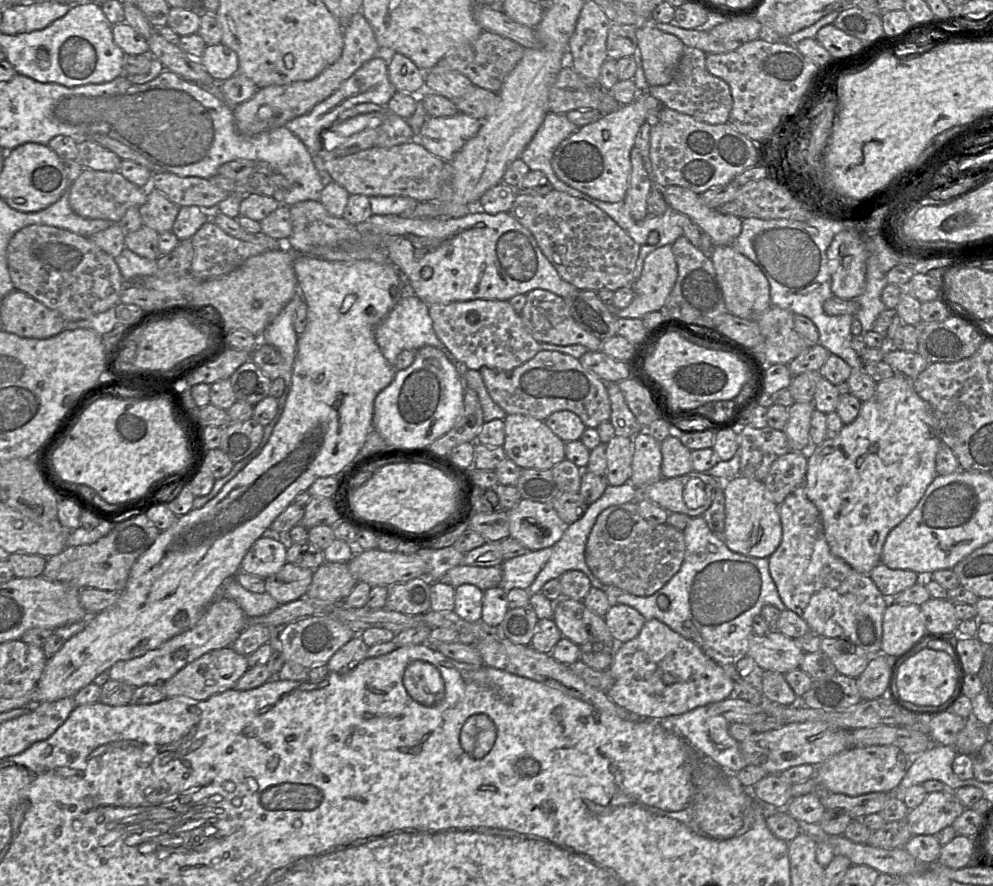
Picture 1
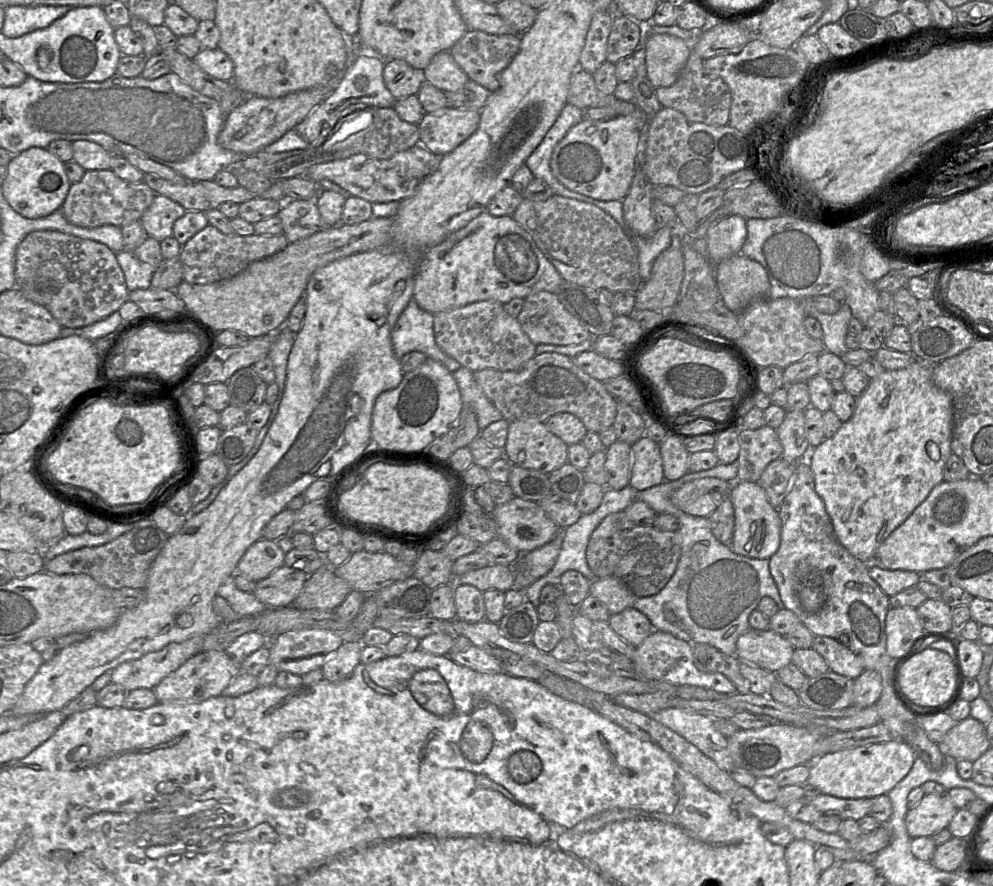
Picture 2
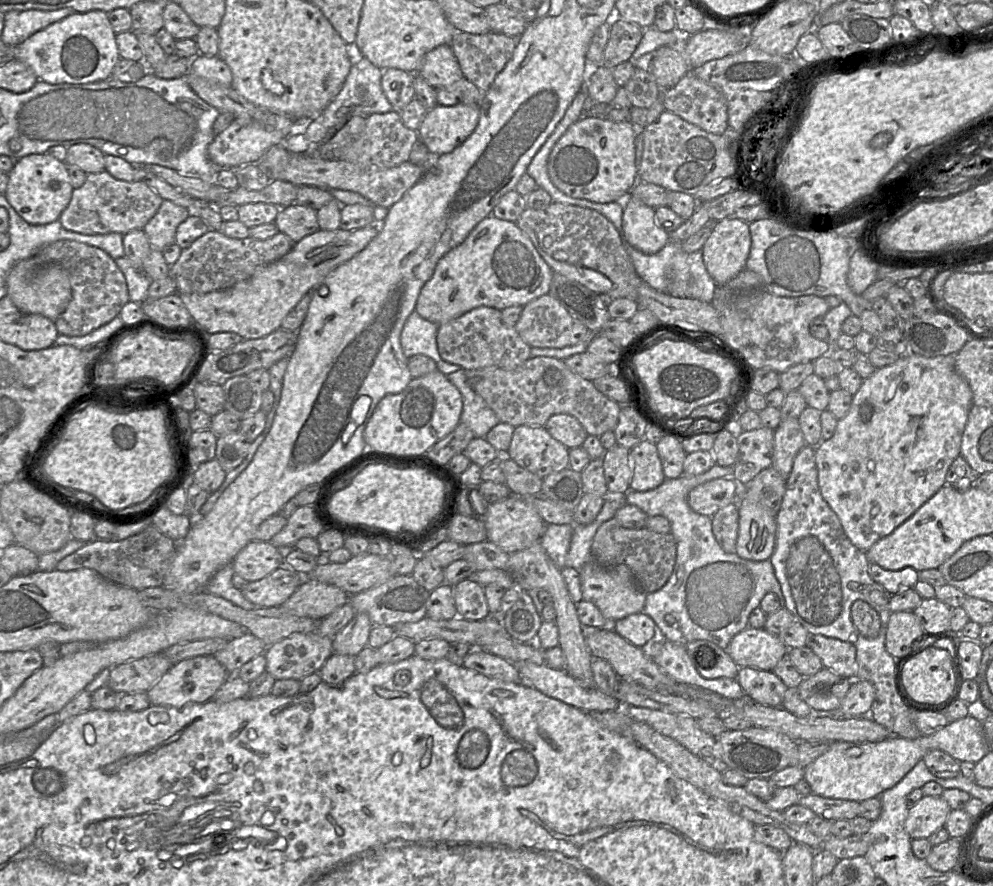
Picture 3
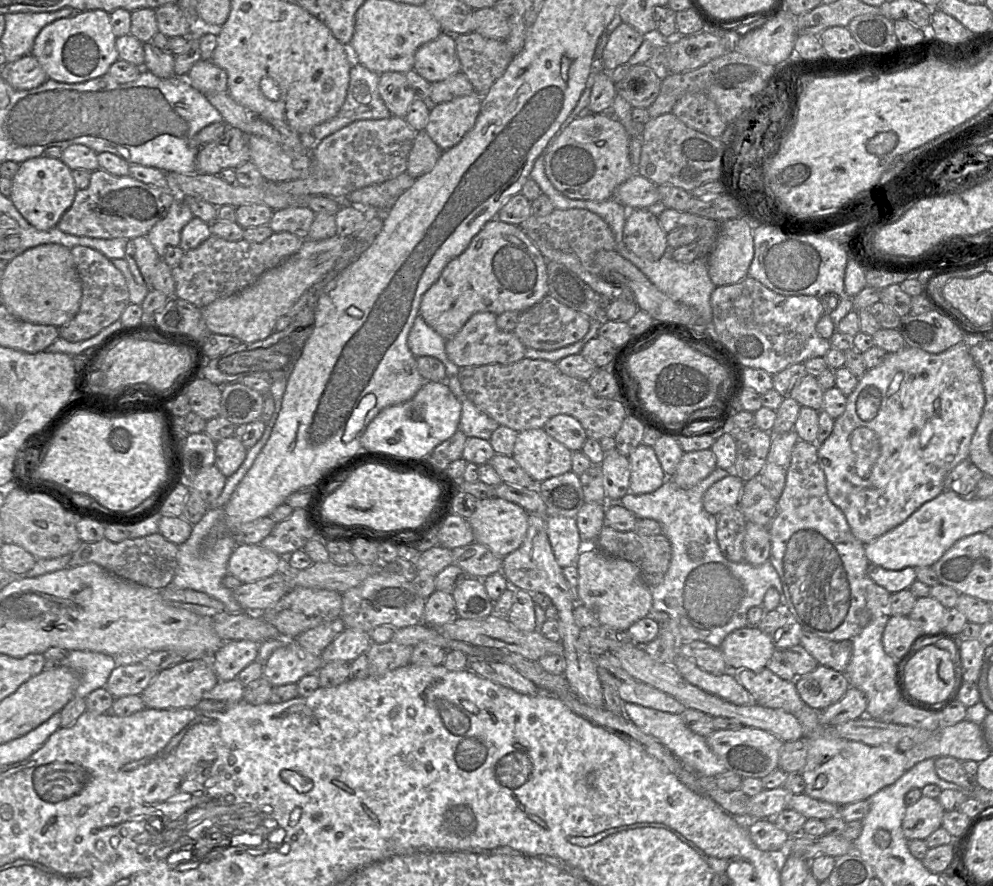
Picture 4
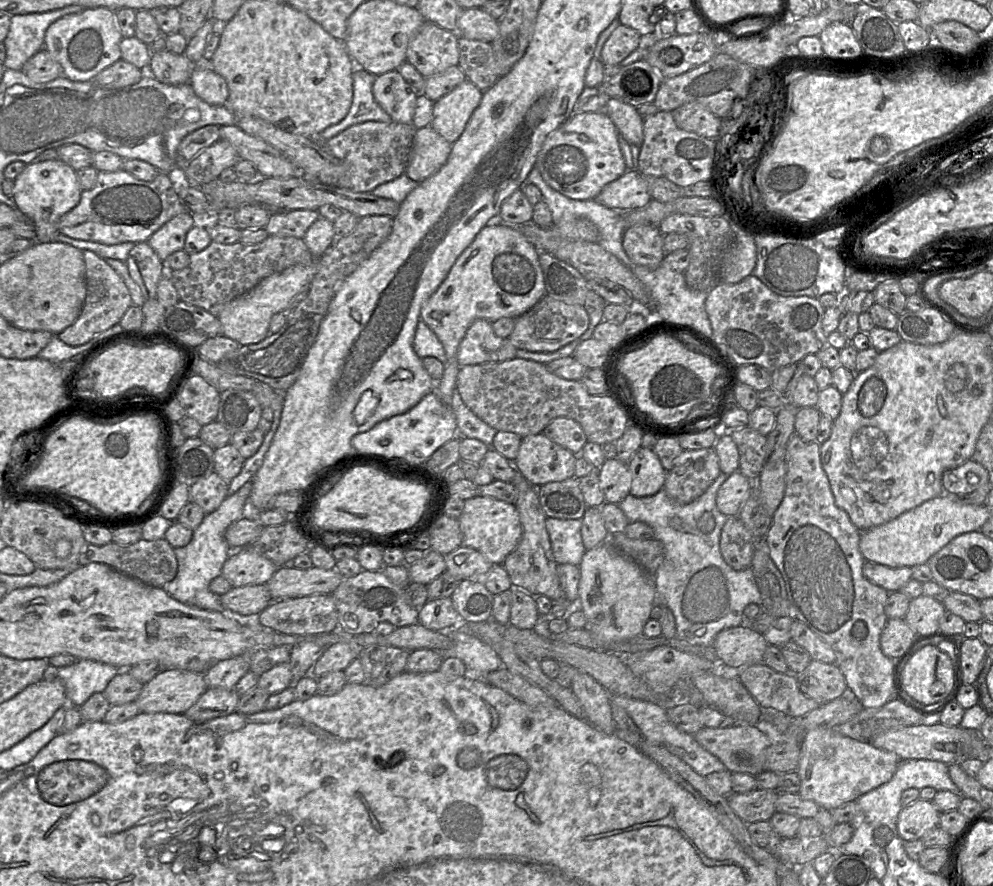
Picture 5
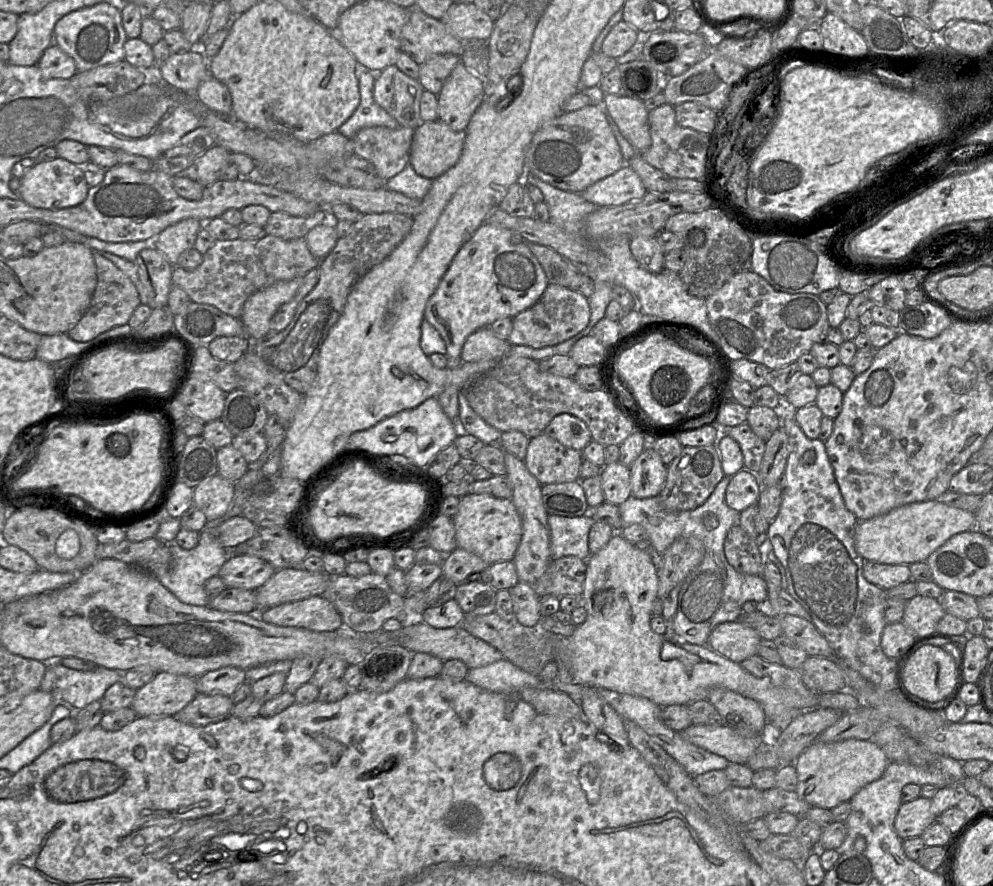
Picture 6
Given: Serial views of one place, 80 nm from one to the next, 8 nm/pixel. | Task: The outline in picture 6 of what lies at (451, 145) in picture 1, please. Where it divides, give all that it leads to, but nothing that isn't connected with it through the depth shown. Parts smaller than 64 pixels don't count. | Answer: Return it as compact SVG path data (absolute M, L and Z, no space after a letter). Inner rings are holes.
M459 61L438 94L438 121L464 133L485 97L484 80Z

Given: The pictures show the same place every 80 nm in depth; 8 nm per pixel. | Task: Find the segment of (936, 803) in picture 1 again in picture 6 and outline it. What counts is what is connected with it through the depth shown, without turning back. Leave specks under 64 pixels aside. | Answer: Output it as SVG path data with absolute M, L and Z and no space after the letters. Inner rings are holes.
M918 797L900 805L894 820L894 828L897 835L905 840L920 837L936 820L931 799Z

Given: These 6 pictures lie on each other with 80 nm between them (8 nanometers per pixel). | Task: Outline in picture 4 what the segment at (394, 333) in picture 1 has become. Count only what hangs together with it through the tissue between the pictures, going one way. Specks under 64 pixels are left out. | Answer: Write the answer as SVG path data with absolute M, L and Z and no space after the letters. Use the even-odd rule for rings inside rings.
M418 315L409 331L407 345L415 357L431 356L439 359L447 374L458 375L460 368L447 357L445 350L446 340L442 338L424 319Z

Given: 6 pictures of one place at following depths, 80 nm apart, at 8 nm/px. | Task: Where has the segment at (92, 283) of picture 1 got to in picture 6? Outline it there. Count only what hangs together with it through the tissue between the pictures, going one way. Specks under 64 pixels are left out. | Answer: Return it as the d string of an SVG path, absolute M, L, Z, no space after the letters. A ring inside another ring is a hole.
M94 252L94 261L97 285L90 305L80 321L67 332L67 335L75 342L91 341L114 327L127 324L135 309L141 304L135 285L121 270L99 252Z

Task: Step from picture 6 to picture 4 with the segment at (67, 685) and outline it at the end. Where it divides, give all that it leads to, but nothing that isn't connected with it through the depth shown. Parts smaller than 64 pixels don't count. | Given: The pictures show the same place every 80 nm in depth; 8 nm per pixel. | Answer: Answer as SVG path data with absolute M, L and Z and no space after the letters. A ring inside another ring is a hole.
M72 650L69 651L60 666L73 669L79 676L79 684L74 697L86 698L96 689L105 687L109 675L118 665L118 659L104 653Z

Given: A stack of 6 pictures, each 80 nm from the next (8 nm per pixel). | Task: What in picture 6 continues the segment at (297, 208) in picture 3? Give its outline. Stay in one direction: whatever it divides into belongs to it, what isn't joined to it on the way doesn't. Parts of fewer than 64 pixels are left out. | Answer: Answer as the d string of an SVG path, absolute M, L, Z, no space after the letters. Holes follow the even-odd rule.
M321 208L314 214L306 217L291 216L283 212L271 213L266 225L263 227L266 235L283 240L304 239L314 227L329 221L326 208Z

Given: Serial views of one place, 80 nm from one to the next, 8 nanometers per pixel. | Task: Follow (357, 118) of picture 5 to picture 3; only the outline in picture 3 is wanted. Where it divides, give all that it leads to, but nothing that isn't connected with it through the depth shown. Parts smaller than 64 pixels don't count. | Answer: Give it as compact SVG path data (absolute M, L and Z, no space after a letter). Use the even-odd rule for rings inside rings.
M355 54L355 60L341 91L317 118L306 122L301 128L313 146L330 139L353 116L367 117L371 114L387 113L393 110L381 87L382 73L383 70L367 58Z

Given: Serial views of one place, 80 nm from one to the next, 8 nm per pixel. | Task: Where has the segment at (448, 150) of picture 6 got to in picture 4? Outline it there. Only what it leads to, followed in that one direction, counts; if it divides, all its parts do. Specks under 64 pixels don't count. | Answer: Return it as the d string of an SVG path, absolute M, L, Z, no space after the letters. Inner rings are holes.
M424 130L418 131L408 156L406 172L418 179L434 168L442 153L442 149Z

